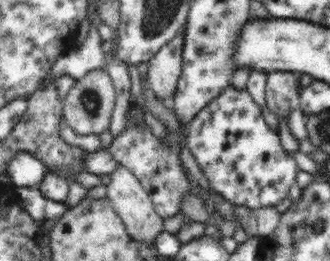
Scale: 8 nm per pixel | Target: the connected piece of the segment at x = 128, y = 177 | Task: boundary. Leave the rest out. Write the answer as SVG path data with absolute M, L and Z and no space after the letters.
M116 162L108 174L106 199L121 217L132 238L152 244L152 238L163 232L163 220L155 210L148 191L140 179L124 165Z

